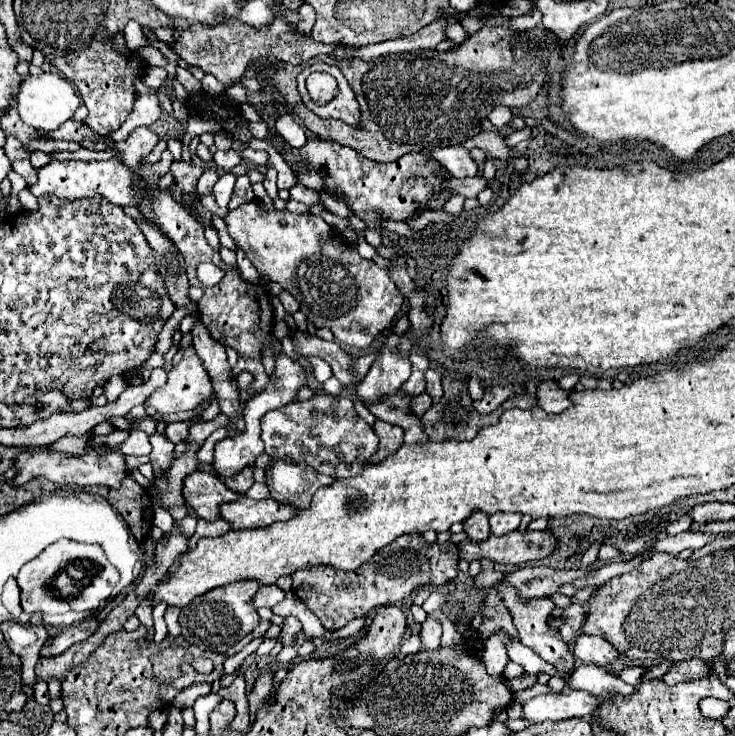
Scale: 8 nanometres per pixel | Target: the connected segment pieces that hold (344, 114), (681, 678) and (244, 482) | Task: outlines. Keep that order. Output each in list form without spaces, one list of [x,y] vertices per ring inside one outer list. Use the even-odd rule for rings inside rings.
[[[312,64],[312,66],[308,66],[308,68],[304,68],[300,74],[298,74],[298,92],[302,94],[302,100],[304,100],[304,104],[314,112],[314,114],[318,114],[320,118],[338,118],[338,120],[344,120],[346,124],[350,124],[350,126],[356,126],[358,124],[358,120],[360,120],[360,114],[358,114],[358,102],[356,102],[356,98],[354,98],[354,92],[352,92],[352,88],[348,86],[348,82],[346,82],[346,78],[342,76],[342,72],[334,66],[330,66],[330,64]],[[312,72],[334,72],[334,78],[338,80],[338,88],[340,88],[340,92],[338,92],[338,96],[332,100],[332,102],[328,102],[328,104],[324,104],[324,106],[320,106],[320,104],[316,104],[312,98],[310,98],[310,94],[308,94],[308,90],[306,90],[306,78],[312,74]]]
[[[682,660],[676,662],[674,668],[662,676],[662,680],[670,686],[670,684],[678,684],[678,682],[690,682],[690,680],[700,680],[702,676],[712,674],[710,672],[710,662],[702,662],[702,660]]]
[[[246,466],[242,472],[232,476],[230,480],[224,480],[224,484],[234,492],[246,494],[246,490],[254,484],[254,466]]]

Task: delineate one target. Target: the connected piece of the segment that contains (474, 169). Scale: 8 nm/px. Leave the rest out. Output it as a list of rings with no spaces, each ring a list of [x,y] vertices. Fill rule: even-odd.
[[[464,146],[452,148],[438,148],[434,150],[434,158],[448,168],[454,178],[468,178],[478,174],[478,164],[470,156],[470,150]]]

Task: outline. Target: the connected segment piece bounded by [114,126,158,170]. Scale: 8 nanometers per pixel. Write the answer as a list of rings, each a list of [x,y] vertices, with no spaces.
[[[140,126],[130,132],[128,140],[118,142],[114,150],[118,152],[118,158],[122,160],[122,164],[128,164],[128,168],[132,170],[142,164],[142,160],[154,150],[156,142],[158,142],[158,136],[148,128]]]

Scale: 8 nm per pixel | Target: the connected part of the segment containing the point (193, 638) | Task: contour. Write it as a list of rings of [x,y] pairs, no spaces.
[[[238,580],[234,584],[214,588],[198,596],[198,600],[192,600],[188,606],[184,606],[180,614],[180,626],[186,642],[196,644],[202,650],[228,652],[238,640],[248,636],[260,622],[260,616],[252,604],[254,594],[258,592],[260,586],[262,584],[258,584],[258,580]]]

